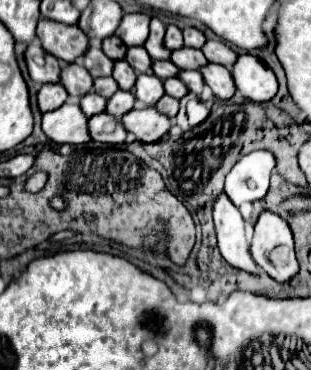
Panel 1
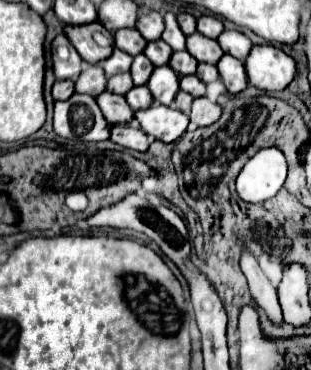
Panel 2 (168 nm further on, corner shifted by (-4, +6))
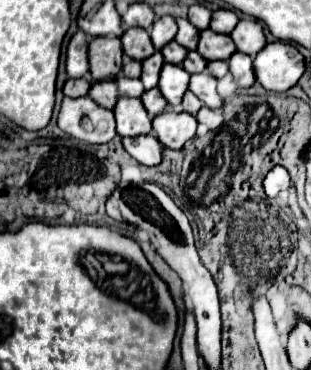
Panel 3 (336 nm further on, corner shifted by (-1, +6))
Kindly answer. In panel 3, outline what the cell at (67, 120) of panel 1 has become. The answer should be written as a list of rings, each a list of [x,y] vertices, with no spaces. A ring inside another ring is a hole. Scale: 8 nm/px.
[[[90,96],[64,98],[58,126],[66,134],[88,144],[106,144],[116,136],[112,110],[100,106]]]

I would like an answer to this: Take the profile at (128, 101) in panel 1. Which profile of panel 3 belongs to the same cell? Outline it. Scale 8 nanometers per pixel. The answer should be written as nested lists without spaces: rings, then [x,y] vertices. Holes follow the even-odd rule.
[[[158,88],[146,90],[146,94],[144,94],[142,102],[144,102],[144,106],[146,106],[146,110],[148,110],[148,114],[150,114],[152,118],[154,118],[154,116],[158,116],[158,114],[162,114],[162,112],[164,112],[164,108],[168,106],[166,98],[162,96],[162,92],[160,92]]]

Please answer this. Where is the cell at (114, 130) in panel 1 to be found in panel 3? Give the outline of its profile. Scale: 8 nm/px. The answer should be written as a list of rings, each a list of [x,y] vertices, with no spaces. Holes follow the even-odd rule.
[[[146,134],[138,138],[124,138],[126,152],[144,166],[158,166],[162,162],[162,146],[156,140],[156,134]]]

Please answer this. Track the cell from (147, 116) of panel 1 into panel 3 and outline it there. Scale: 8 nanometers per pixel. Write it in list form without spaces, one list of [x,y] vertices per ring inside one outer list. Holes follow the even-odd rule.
[[[162,112],[152,122],[154,132],[158,134],[158,140],[172,150],[182,150],[188,140],[196,136],[196,118],[188,112],[176,114],[176,112]]]

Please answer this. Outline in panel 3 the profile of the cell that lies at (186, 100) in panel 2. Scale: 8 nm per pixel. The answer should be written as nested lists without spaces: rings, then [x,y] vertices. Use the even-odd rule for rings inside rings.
[[[188,90],[186,94],[184,94],[184,100],[182,100],[182,108],[184,108],[184,112],[188,112],[188,114],[192,114],[192,116],[196,116],[198,114],[198,110],[202,108],[204,104]]]

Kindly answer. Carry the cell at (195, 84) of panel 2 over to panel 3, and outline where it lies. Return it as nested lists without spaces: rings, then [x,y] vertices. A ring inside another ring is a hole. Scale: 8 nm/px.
[[[200,72],[200,74],[192,74],[190,78],[190,90],[212,110],[222,110],[222,96],[216,92],[216,78],[208,72]]]

